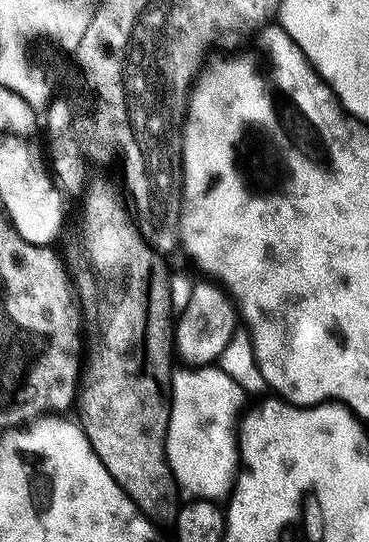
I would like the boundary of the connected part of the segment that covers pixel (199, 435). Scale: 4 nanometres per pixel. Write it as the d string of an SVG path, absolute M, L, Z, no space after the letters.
M217 365L181 369L171 373L168 387L170 419L166 428L166 463L170 465L170 475L181 493L183 490L194 500L222 500L233 491L234 479L240 469L238 423L244 410L244 391Z

